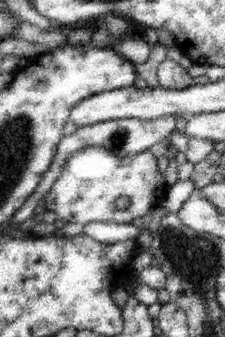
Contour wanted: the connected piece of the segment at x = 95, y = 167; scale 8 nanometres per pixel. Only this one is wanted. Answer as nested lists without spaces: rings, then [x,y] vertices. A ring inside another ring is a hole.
[[[91,145],[73,153],[52,189],[45,195],[45,209],[54,211],[58,221],[80,223],[126,223],[132,224],[136,217],[161,206],[167,186],[158,168],[157,158],[150,148],[131,156],[114,156],[102,146]],[[118,197],[127,197],[129,204],[122,210],[114,204]]]

